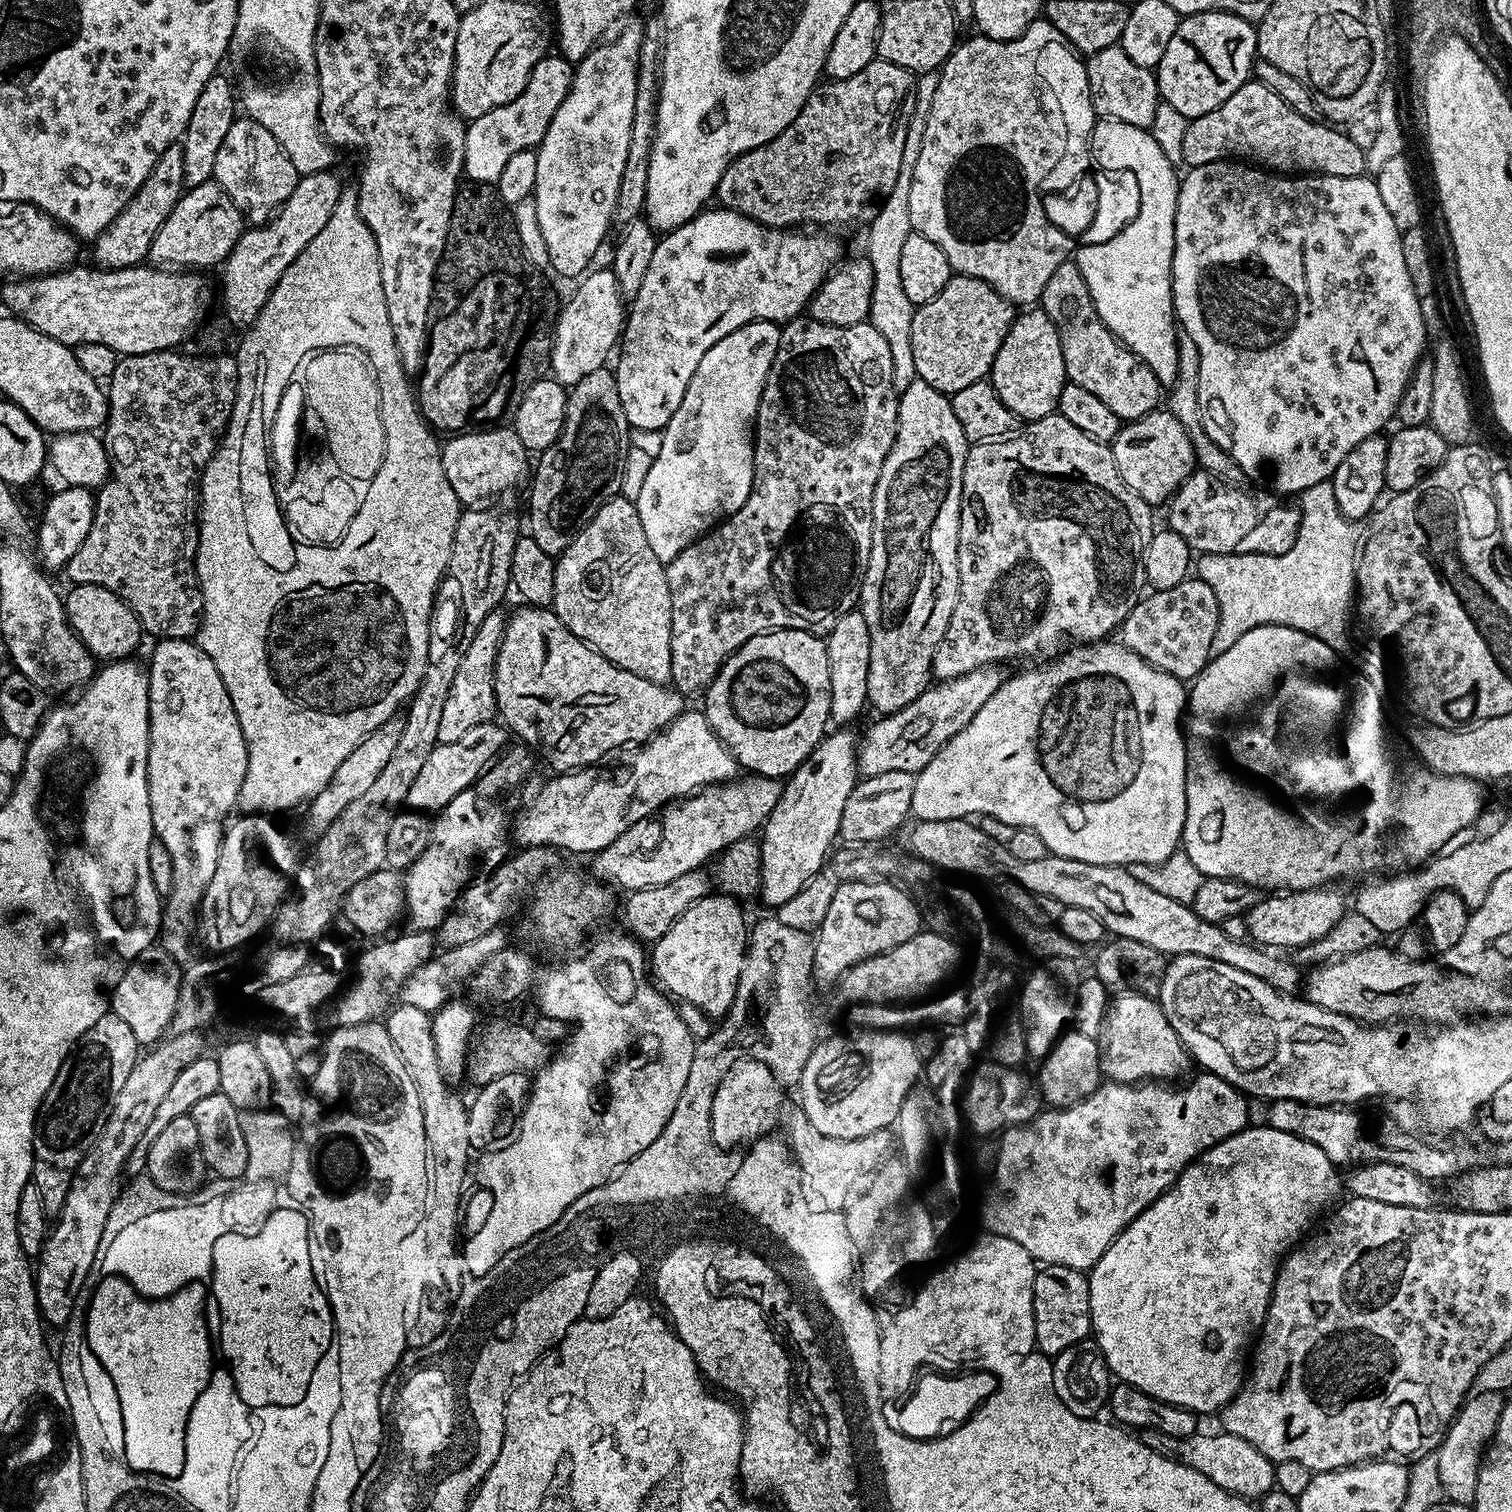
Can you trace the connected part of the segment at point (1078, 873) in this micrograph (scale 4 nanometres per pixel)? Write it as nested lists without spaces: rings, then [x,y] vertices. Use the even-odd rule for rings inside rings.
[[[965,818],[962,820],[916,820],[913,823],[913,828],[908,832],[908,848],[915,859],[925,860],[927,864],[933,864],[937,870],[943,870],[948,874],[959,874],[965,878],[975,878],[977,881],[985,882],[984,880],[996,880],[1001,876],[1004,880],[1012,880],[1011,882],[1017,888],[1025,888],[1027,892],[1031,892],[1033,897],[1040,898],[1045,896],[1048,900],[1057,900],[1060,906],[1064,908],[1077,908],[1078,910],[1090,910],[1090,914],[1094,914],[1094,918],[1098,918],[1098,922],[1102,922],[1105,933],[1111,934],[1116,938],[1130,938],[1134,942],[1142,942],[1145,946],[1154,946],[1154,950],[1164,953],[1165,957],[1171,958],[1181,956],[1182,954],[1198,954],[1200,958],[1214,958],[1214,962],[1226,962],[1226,966],[1234,966],[1234,970],[1242,970],[1246,974],[1254,974],[1254,978],[1258,978],[1262,982],[1266,982],[1274,990],[1285,994],[1299,993],[1299,988],[1302,988],[1302,972],[1291,959],[1283,960],[1283,955],[1275,954],[1273,951],[1265,950],[1263,947],[1257,946],[1252,942],[1234,942],[1234,938],[1229,938],[1226,930],[1222,930],[1220,925],[1206,922],[1206,918],[1198,918],[1198,914],[1194,914],[1194,910],[1187,903],[1175,901],[1174,898],[1166,897],[1165,894],[1158,893],[1157,890],[1152,890],[1150,886],[1144,885],[1136,875],[1134,875],[1127,867],[1118,864],[1091,864],[1090,862],[1078,862],[1074,858],[1062,858],[1061,856],[1053,856],[1051,854],[1038,858],[1035,862],[1018,862],[1018,858],[1014,858],[1014,854],[1010,854],[1007,843],[1003,839],[999,840],[996,836],[991,836],[988,832],[983,832],[979,828],[979,823],[973,822],[971,819]]]

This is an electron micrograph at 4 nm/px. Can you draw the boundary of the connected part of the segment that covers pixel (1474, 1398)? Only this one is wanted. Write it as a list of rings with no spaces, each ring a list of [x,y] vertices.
[[[1478,1392],[1469,1395],[1443,1433],[1444,1441],[1435,1452],[1438,1456],[1438,1482],[1441,1483],[1441,1490],[1447,1499],[1467,1505],[1475,1501],[1480,1465],[1488,1445],[1492,1443],[1492,1436],[1496,1433],[1504,1402],[1505,1397],[1499,1392]]]

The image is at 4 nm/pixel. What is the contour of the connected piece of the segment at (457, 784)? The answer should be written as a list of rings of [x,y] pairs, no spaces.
[[[489,722],[466,730],[466,734],[458,738],[458,742],[437,744],[434,750],[430,750],[430,758],[426,758],[418,778],[414,778],[414,783],[410,786],[407,807],[425,814],[439,813],[456,795],[469,788],[492,767],[497,757],[509,747],[508,736],[510,737],[509,729],[503,723]]]

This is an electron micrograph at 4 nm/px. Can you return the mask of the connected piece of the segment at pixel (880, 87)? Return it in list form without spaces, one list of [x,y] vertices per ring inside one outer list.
[[[879,58],[868,63],[866,70],[858,70],[854,78],[821,83],[812,89],[798,118],[794,118],[782,134],[743,152],[737,160],[730,162],[726,174],[722,174],[718,182],[715,199],[723,207],[734,208],[768,228],[867,225],[876,216],[877,208],[890,190],[894,190],[894,182],[898,182],[904,142],[898,138],[898,128],[896,132],[896,116],[903,117],[909,111],[913,92],[913,73]]]

